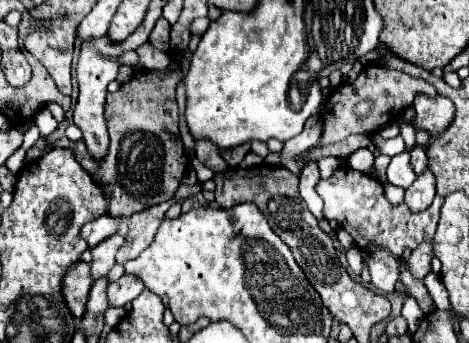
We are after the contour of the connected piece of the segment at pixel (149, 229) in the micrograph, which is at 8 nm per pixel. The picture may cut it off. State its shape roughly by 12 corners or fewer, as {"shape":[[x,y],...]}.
{"shape":[[175,200],[135,212],[115,260],[137,258]]}

